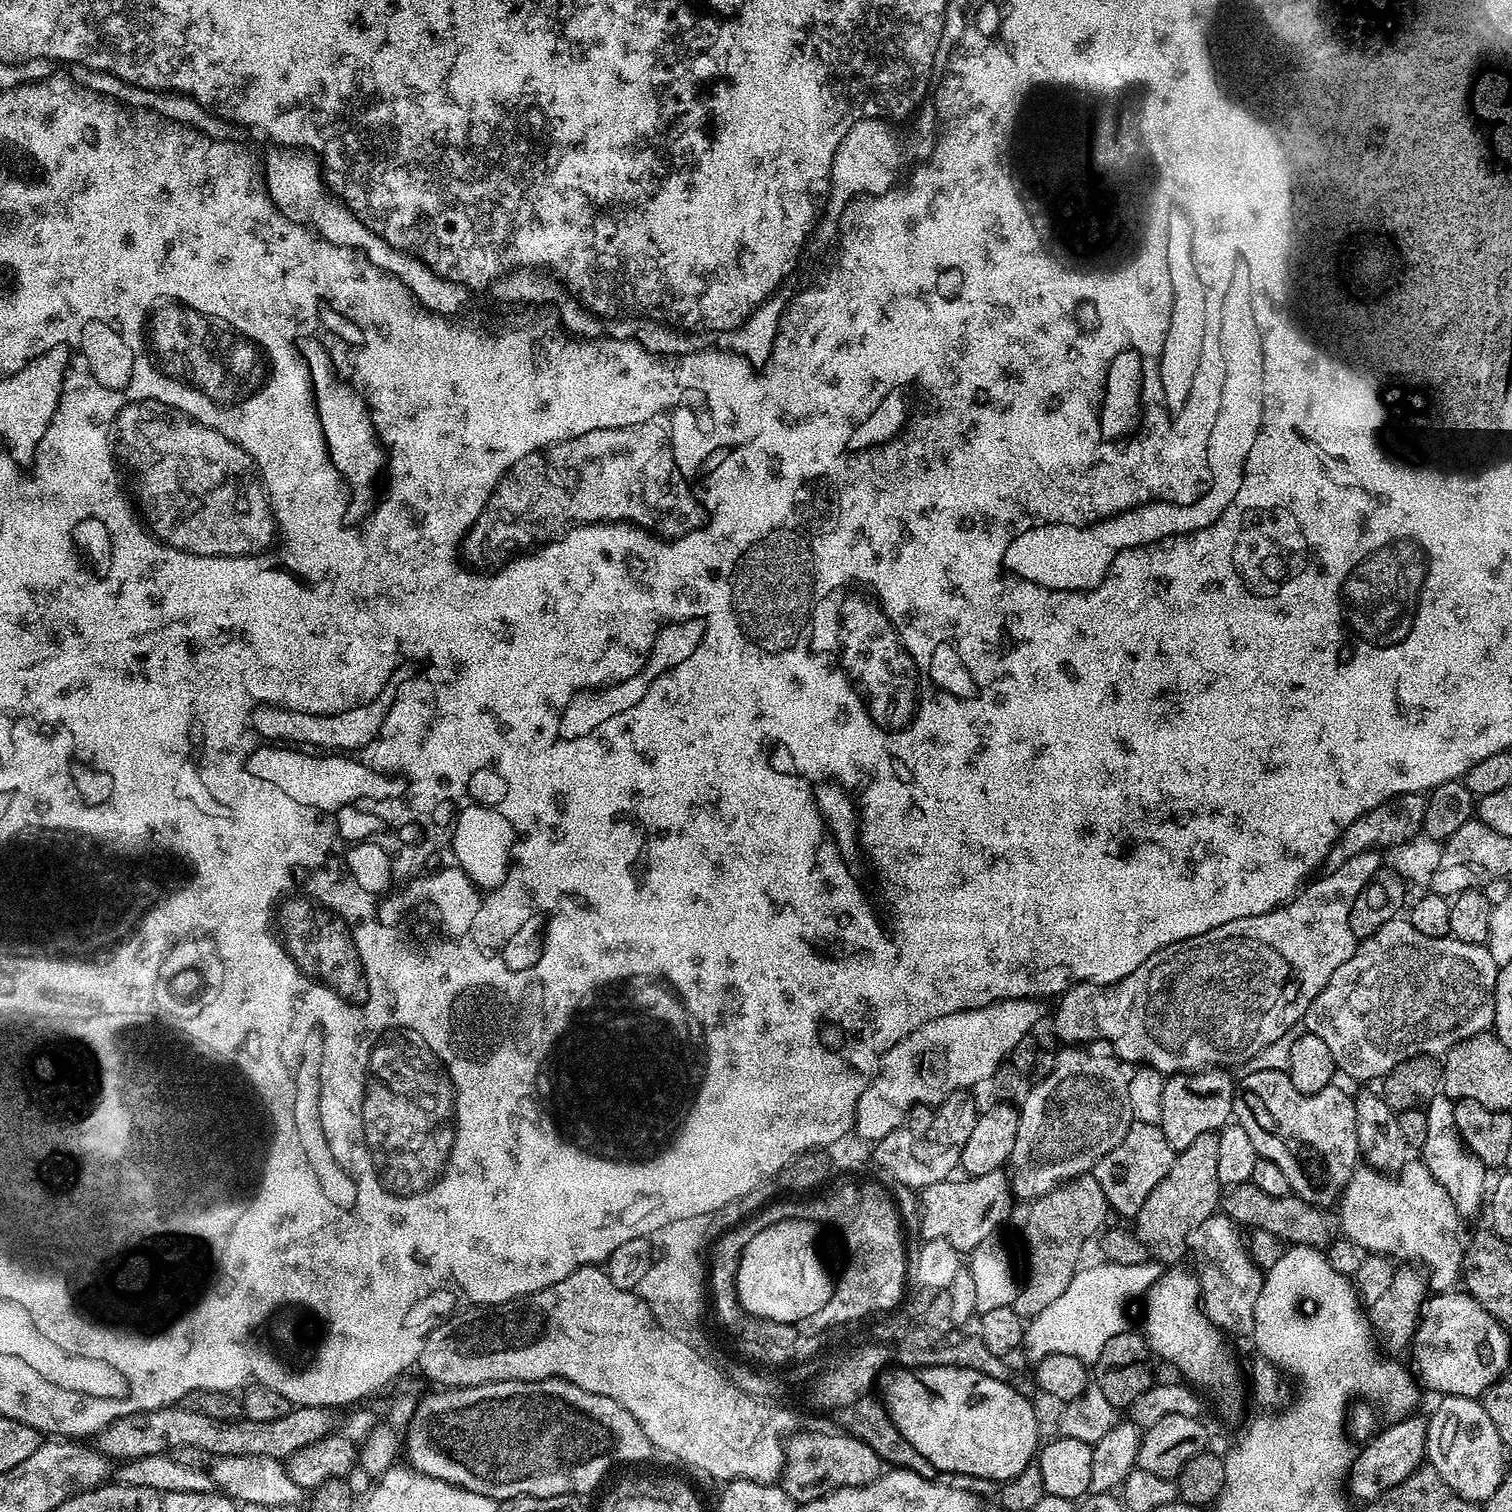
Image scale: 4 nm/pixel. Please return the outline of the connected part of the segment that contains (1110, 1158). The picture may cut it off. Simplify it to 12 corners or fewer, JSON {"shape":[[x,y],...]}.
{"shape":[[1133,1122],[1090,1175],[1109,1209],[1134,1218],[1177,1151]]}

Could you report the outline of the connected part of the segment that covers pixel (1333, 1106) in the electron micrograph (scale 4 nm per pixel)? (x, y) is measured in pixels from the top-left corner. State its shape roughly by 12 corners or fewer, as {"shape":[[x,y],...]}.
{"shape":[[1243,1073],[1232,1115],[1295,1195],[1331,1209],[1361,1159],[1355,1099]]}

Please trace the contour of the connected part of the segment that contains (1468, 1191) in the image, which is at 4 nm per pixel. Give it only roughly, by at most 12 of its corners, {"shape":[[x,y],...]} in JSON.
{"shape":[[1454,1103],[1426,1105],[1422,1162],[1461,1217],[1490,1192],[1489,1169],[1465,1148]]}

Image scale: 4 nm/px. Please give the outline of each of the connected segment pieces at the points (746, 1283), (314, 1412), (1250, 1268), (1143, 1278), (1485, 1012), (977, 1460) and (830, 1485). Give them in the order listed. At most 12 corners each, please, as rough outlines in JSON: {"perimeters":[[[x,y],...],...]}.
{"perimeters":[[[808,1224],[749,1245],[740,1295],[753,1312],[803,1322],[834,1287]],[[169,1406],[95,1437],[118,1462],[198,1446],[216,1458],[283,1461],[338,1424],[296,1406],[278,1422],[215,1420]],[[1228,1215],[1198,1229],[1212,1263],[1202,1307],[1221,1332],[1251,1337],[1265,1273]],[[1099,1263],[1027,1321],[1022,1353],[1095,1364],[1166,1270]],[[1397,918],[1303,1022],[1379,1081],[1489,1031],[1483,944]],[[954,1365],[899,1366],[882,1403],[937,1473],[1033,1463],[1033,1402]],[[797,1431],[784,1493],[809,1504],[860,1488],[882,1461],[856,1434]]]}

